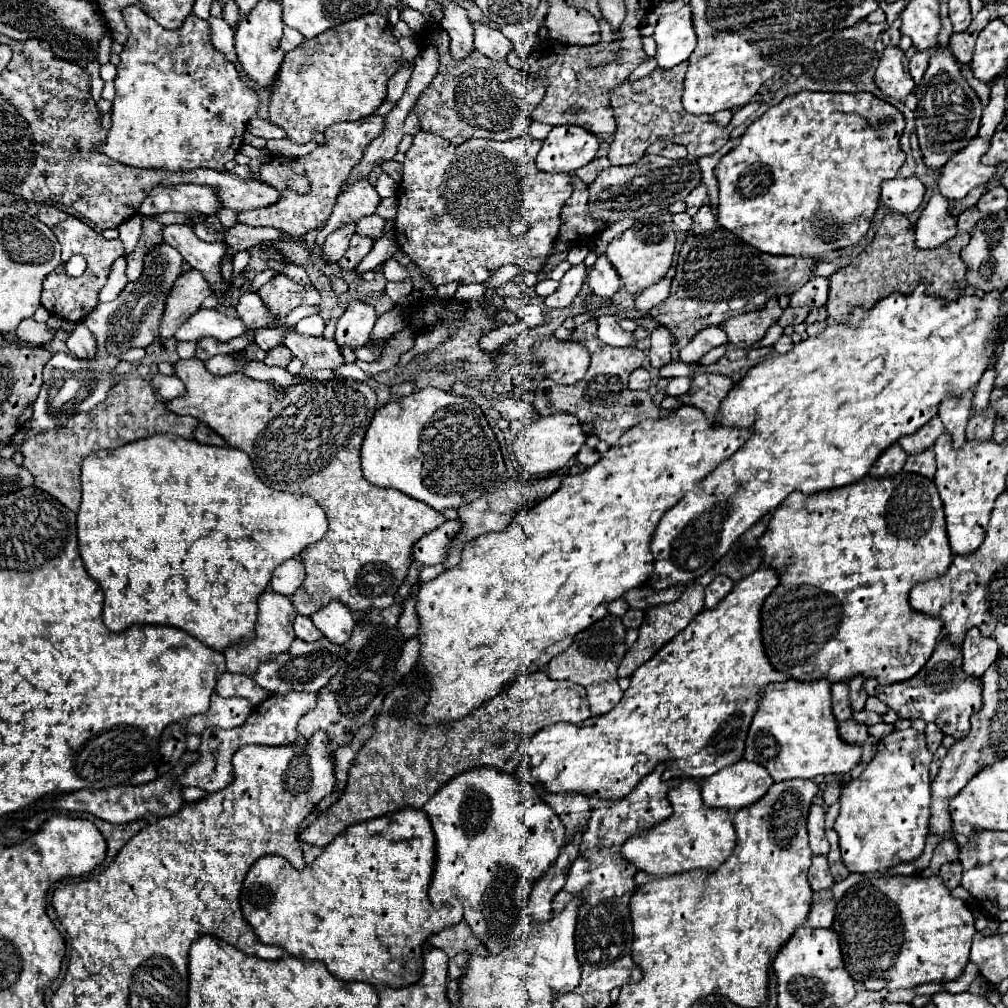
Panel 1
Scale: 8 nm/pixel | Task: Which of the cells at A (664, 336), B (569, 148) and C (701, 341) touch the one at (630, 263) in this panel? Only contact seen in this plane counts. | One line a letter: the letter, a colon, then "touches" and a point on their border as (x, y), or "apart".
A: apart
B: apart
C: apart

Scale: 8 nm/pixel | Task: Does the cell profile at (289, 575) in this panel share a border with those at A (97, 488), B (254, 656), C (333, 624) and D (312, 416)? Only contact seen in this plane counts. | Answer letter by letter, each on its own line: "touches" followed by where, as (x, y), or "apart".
A: touches (278, 566)
B: touches (279, 592)
C: apart
D: touches (304, 576)

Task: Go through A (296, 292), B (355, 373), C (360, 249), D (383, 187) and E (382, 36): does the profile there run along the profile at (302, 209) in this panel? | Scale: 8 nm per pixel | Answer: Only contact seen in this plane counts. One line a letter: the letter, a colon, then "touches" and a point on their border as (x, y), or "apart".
A: apart
B: apart
C: apart
D: apart
E: touches (348, 121)

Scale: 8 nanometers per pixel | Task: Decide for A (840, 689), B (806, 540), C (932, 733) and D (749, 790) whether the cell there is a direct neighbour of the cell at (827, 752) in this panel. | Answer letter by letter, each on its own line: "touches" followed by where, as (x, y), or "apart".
A: touches (831, 704)
B: touches (811, 681)
C: apart
D: touches (761, 766)

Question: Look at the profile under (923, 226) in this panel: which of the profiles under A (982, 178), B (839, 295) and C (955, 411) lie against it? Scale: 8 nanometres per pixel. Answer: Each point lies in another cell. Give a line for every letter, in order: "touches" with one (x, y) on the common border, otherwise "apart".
A: touches (944, 196)
B: touches (930, 248)
C: apart

